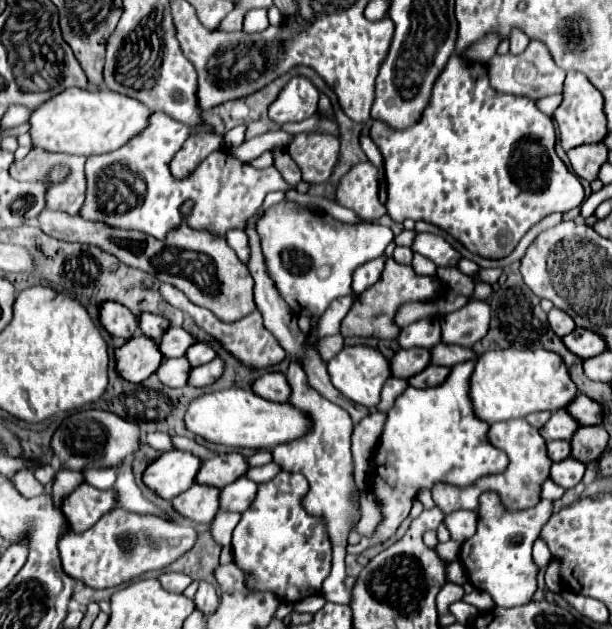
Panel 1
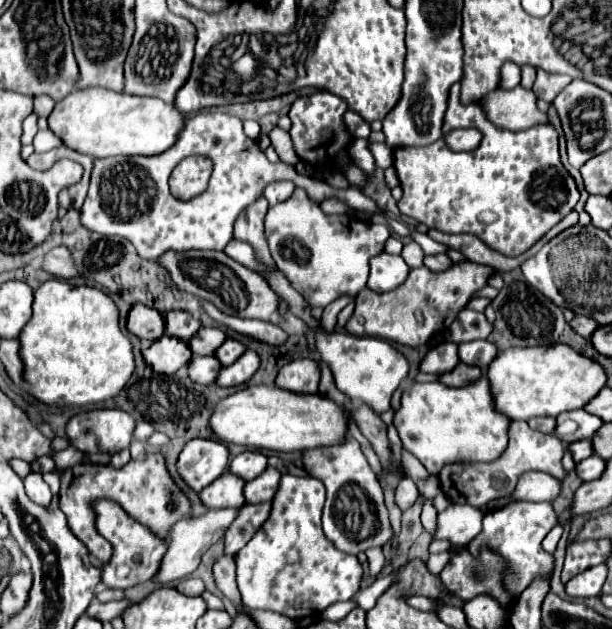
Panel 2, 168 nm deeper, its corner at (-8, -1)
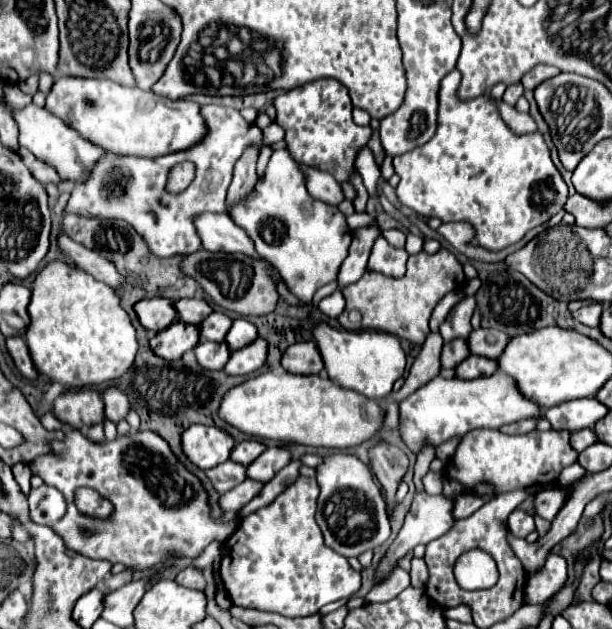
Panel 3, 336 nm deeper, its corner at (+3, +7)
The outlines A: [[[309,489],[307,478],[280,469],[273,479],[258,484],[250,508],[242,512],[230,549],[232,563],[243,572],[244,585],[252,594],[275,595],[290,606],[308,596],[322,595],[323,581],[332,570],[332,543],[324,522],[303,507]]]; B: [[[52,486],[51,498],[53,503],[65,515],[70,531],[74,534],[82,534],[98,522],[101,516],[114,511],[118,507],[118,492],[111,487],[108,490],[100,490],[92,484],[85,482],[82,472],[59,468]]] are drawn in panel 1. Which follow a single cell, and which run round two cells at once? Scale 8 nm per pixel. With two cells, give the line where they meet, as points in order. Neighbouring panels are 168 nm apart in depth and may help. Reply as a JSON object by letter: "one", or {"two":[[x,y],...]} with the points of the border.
{"A":"one","B":{"two":[[84,481],[62,501],[61,509]]}}

